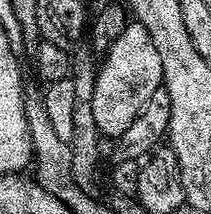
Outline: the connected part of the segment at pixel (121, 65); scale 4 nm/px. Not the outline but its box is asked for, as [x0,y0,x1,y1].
[92,22,163,138]

